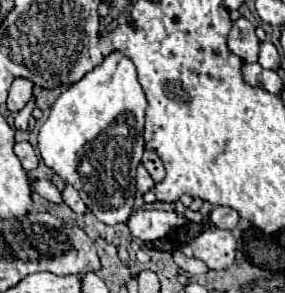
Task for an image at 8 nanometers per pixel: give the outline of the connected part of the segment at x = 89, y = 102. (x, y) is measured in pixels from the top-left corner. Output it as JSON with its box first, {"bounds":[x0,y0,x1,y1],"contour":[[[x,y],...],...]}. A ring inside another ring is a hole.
{"bounds":[38,51,146,219],"contour":[[[112,51],[102,59],[98,67],[94,67],[90,73],[86,73],[78,83],[70,85],[56,103],[52,105],[52,111],[38,133],[38,149],[44,159],[44,163],[60,175],[66,183],[72,183],[86,207],[96,215],[96,219],[128,219],[134,205],[134,193],[136,193],[136,167],[142,161],[144,153],[144,109],[146,109],[146,97],[144,91],[136,79],[134,63],[128,55],[122,51]],[[128,137],[128,155],[118,153],[118,147]],[[86,155],[86,179],[80,173],[82,159]]]}

